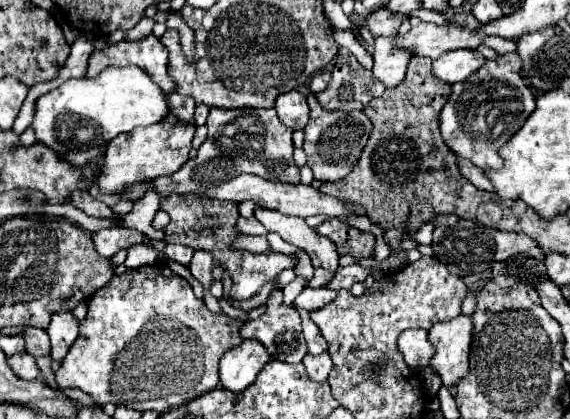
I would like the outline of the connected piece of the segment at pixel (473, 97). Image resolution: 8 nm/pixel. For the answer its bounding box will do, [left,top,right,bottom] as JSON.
[440,54,536,170]

